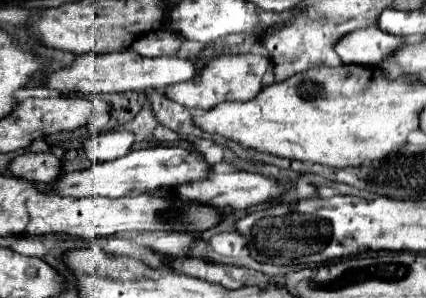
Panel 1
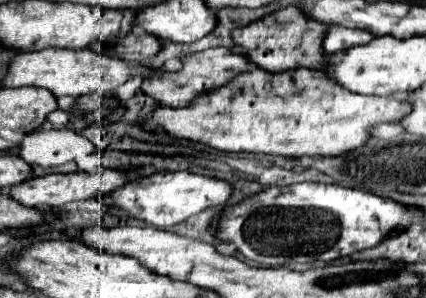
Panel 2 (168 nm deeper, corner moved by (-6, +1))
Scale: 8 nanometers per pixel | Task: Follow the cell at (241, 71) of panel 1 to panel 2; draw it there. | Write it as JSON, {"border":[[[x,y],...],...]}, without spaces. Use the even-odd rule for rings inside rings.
{"border":[[[208,48],[204,52],[182,54],[180,62],[182,62],[182,68],[176,72],[170,72],[166,68],[158,68],[158,72],[154,72],[154,76],[144,78],[140,90],[146,96],[154,98],[162,106],[182,108],[182,106],[190,104],[190,100],[194,100],[192,96],[196,96],[200,92],[208,92],[210,88],[218,88],[218,86],[230,82],[238,72],[248,70],[248,64],[250,64],[250,60],[244,54],[236,54],[230,48]]]}

